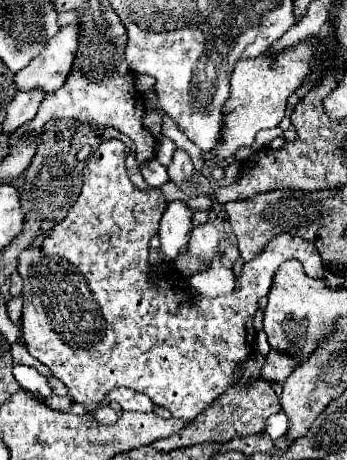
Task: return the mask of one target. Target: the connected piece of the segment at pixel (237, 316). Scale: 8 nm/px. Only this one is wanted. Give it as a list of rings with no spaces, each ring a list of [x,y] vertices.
[[[117,138],[105,140],[105,142],[91,154],[87,166],[83,168],[83,190],[81,190],[77,202],[75,202],[75,206],[69,210],[67,218],[65,218],[63,222],[59,222],[55,228],[51,228],[49,232],[45,232],[45,234],[41,234],[39,238],[35,238],[33,244],[31,244],[27,250],[23,250],[21,256],[19,256],[19,266],[17,266],[17,270],[19,270],[21,278],[23,278],[23,324],[21,324],[21,328],[23,328],[25,346],[27,346],[29,354],[31,354],[33,358],[37,358],[37,360],[43,362],[45,366],[49,366],[51,372],[69,388],[69,392],[71,392],[71,396],[75,398],[75,402],[87,408],[85,414],[87,414],[87,418],[90,418],[90,420],[93,420],[91,408],[95,408],[97,404],[103,404],[103,402],[105,402],[105,396],[107,396],[113,388],[117,388],[117,386],[129,386],[131,390],[137,390],[137,392],[141,392],[141,394],[149,396],[157,406],[167,408],[175,418],[193,420],[195,416],[199,416],[199,412],[203,412],[203,408],[209,408],[209,406],[213,404],[213,400],[217,400],[227,388],[231,388],[231,384],[235,384],[235,382],[241,380],[241,366],[243,366],[243,364],[251,358],[251,354],[255,352],[255,326],[253,326],[253,316],[255,316],[255,312],[257,312],[257,308],[259,308],[257,302],[259,302],[259,298],[267,296],[269,288],[271,288],[271,284],[273,284],[273,276],[275,276],[275,272],[279,270],[279,264],[297,258],[297,260],[303,264],[307,276],[311,276],[311,278],[323,278],[325,272],[327,272],[327,268],[325,268],[325,264],[323,264],[323,260],[321,260],[319,250],[315,248],[315,244],[311,244],[311,242],[307,242],[307,240],[303,240],[303,238],[299,238],[299,236],[293,236],[293,234],[281,234],[281,236],[275,236],[275,238],[265,246],[263,254],[261,254],[257,260],[243,264],[243,270],[241,270],[241,276],[239,276],[239,290],[233,292],[233,294],[219,296],[219,298],[201,298],[199,304],[193,304],[193,302],[191,302],[191,294],[189,294],[187,290],[183,290],[183,288],[173,290],[173,282],[183,282],[181,274],[177,274],[177,272],[163,274],[163,276],[159,278],[157,288],[153,288],[153,286],[149,284],[149,272],[153,270],[153,266],[149,264],[149,258],[147,258],[147,254],[149,254],[149,240],[151,240],[151,238],[157,234],[157,230],[159,230],[159,222],[161,222],[161,216],[163,216],[163,212],[165,212],[165,206],[167,206],[167,202],[165,202],[163,194],[161,194],[157,188],[145,192],[145,190],[139,190],[139,188],[135,188],[135,186],[131,184],[131,180],[129,180],[129,176],[127,176],[127,170],[125,170],[125,144],[123,144],[121,140],[117,140]]]

